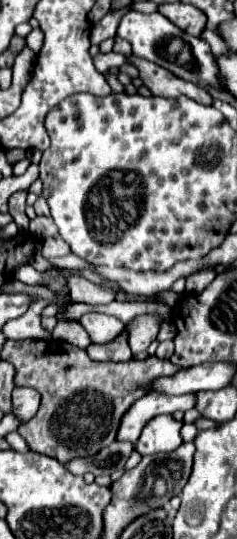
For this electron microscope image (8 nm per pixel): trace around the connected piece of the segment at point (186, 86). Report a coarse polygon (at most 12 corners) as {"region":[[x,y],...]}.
{"region":[[130,57],[156,97],[212,105],[210,93],[160,65]]}

